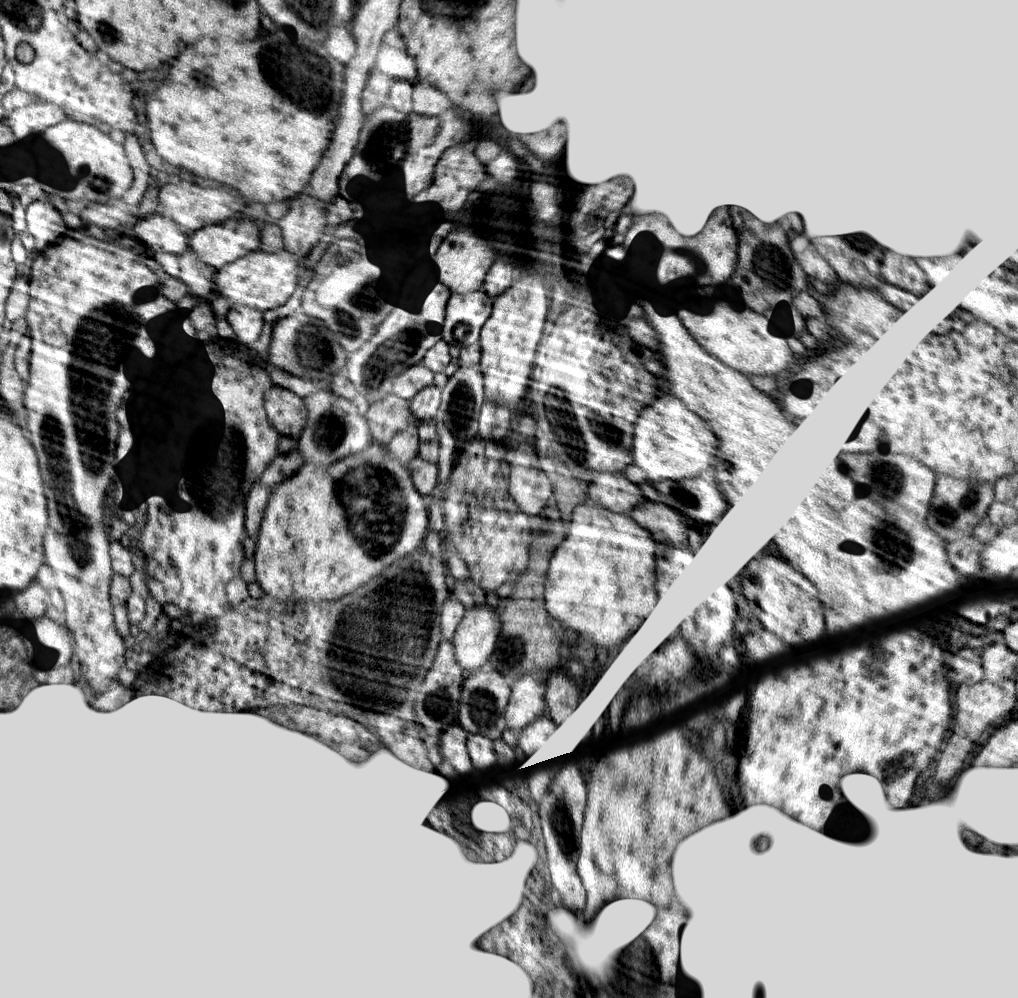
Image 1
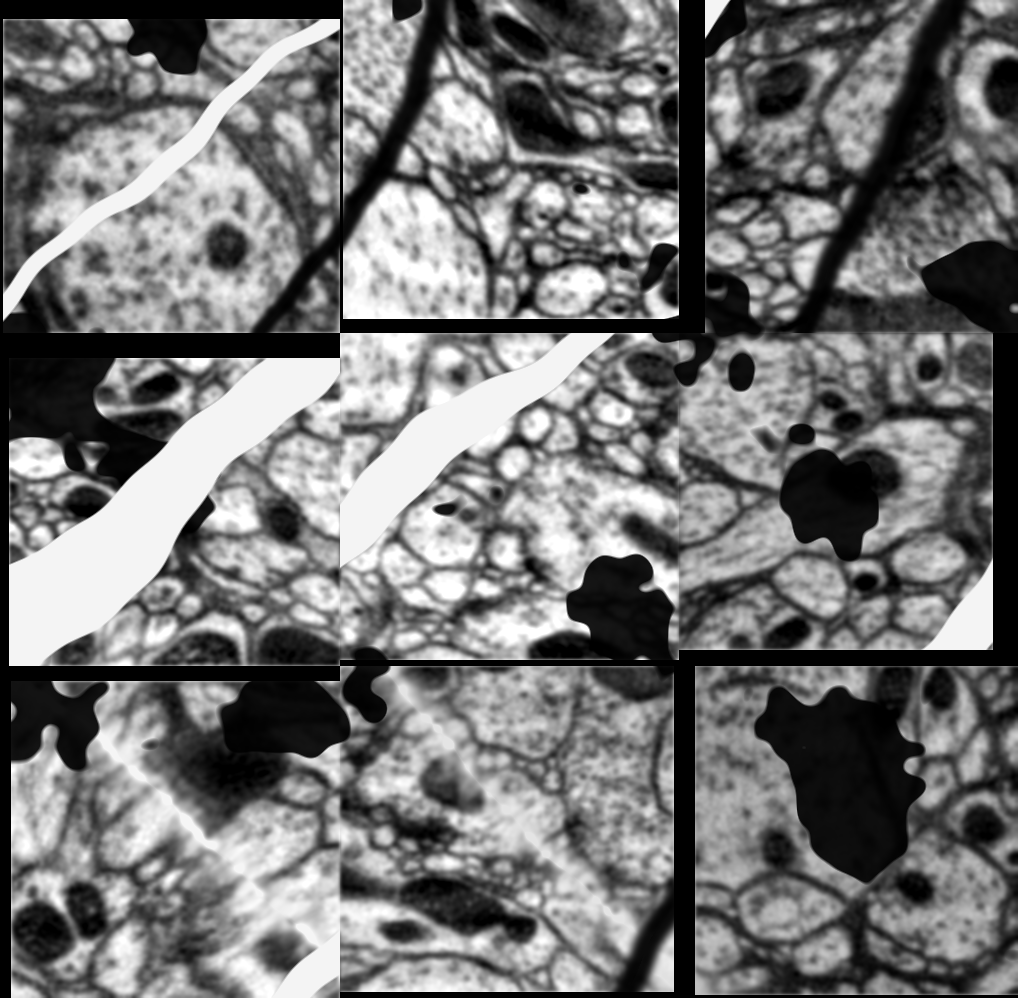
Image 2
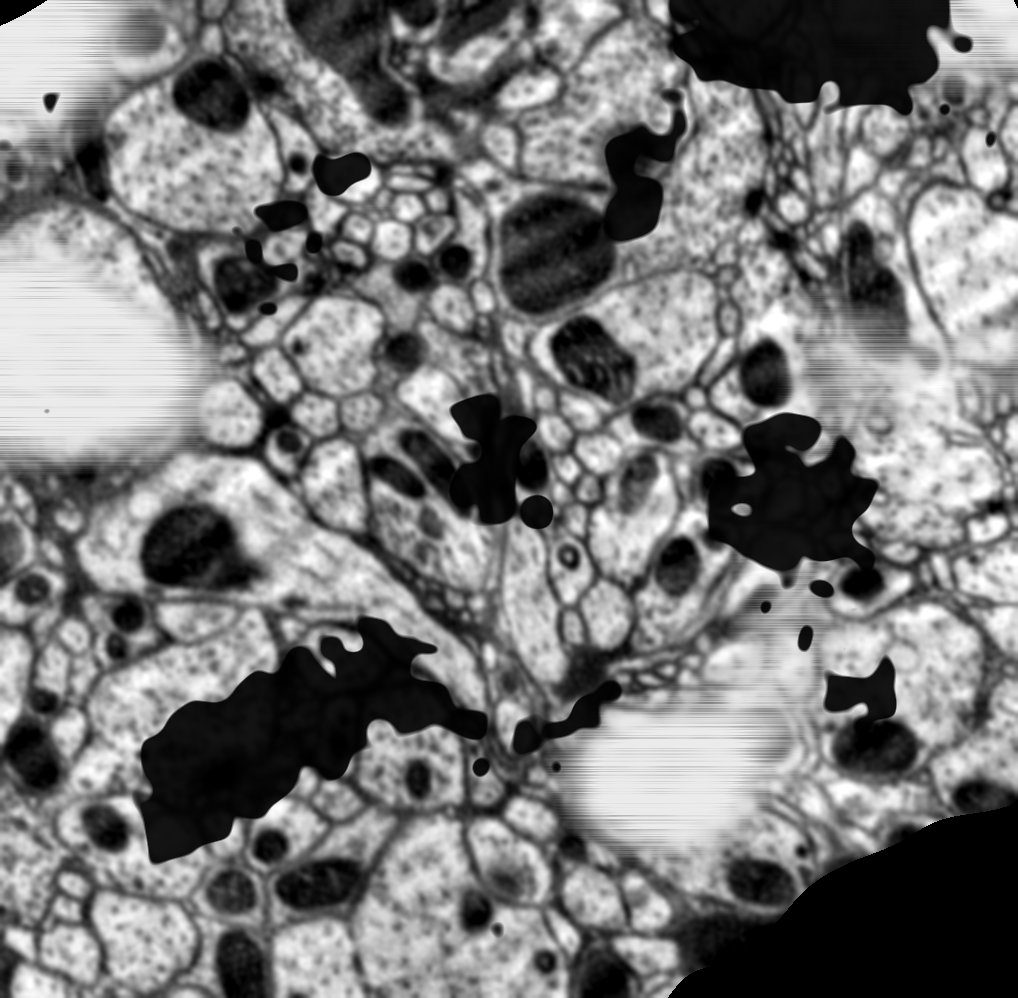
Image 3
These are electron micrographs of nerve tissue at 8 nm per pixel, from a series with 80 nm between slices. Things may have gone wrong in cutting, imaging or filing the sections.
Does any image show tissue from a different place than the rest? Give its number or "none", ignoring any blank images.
none

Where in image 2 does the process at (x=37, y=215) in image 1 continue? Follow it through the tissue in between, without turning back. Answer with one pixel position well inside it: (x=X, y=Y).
(x=506, y=551)

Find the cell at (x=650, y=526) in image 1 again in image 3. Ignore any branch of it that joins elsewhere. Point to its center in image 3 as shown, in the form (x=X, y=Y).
(x=316, y=414)

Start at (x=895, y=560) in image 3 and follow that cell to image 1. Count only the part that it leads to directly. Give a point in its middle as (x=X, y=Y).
(x=162, y=236)

